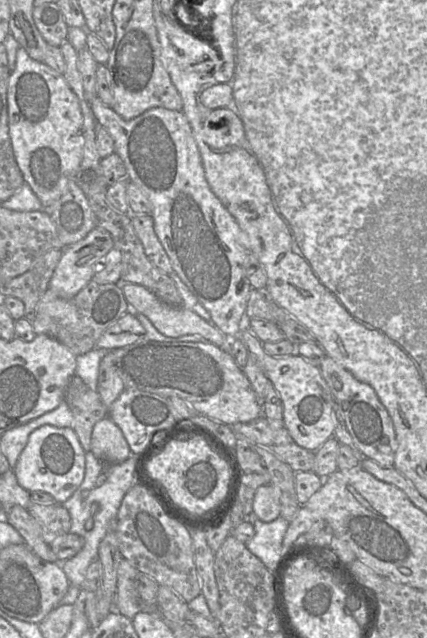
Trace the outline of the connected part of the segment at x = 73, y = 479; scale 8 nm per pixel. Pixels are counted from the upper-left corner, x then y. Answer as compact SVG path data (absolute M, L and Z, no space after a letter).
M43 426L34 430L12 471L21 487L29 492L45 492L63 504L80 487L85 476L86 451L71 427Z

